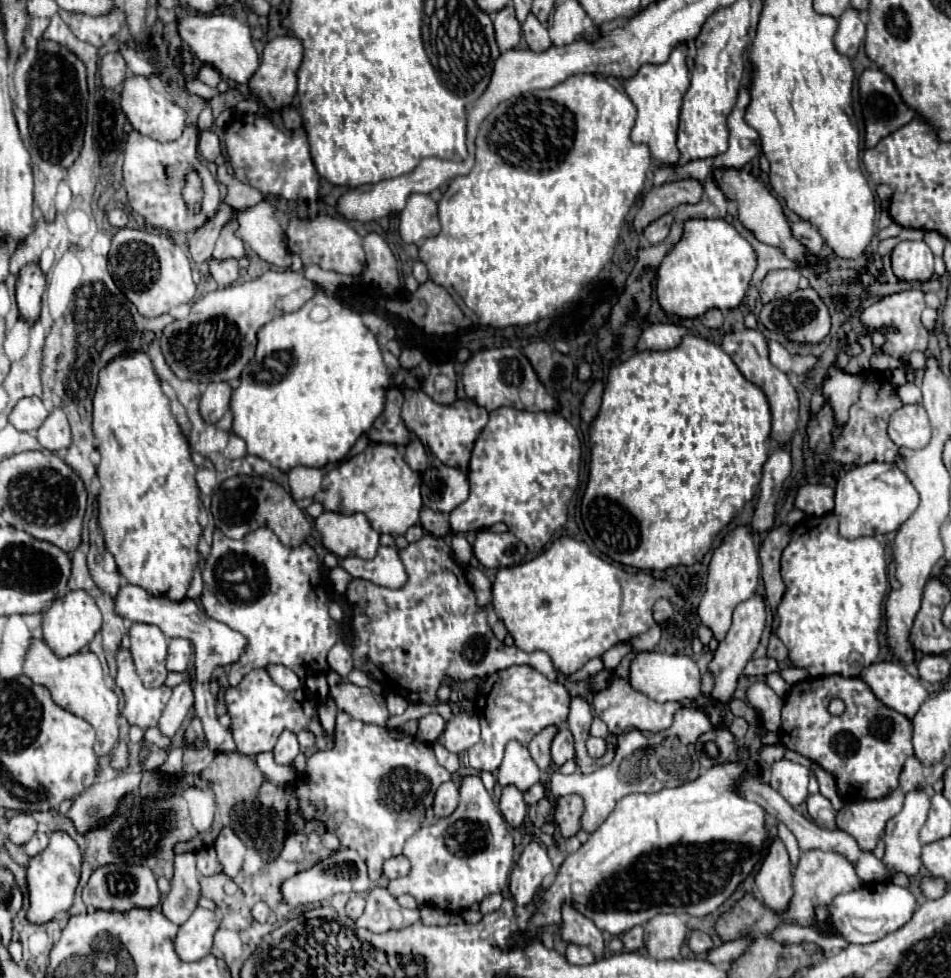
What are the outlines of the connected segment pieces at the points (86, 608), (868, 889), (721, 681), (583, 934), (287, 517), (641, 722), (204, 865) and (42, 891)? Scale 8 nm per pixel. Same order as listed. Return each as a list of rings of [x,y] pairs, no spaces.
[[[69,591],[65,597],[53,601],[53,605],[43,613],[41,629],[43,641],[49,645],[49,649],[57,657],[69,657],[83,651],[93,641],[95,633],[101,629],[101,611],[85,591]]]
[[[887,881],[887,883],[871,883],[861,889],[837,895],[829,905],[829,913],[835,931],[849,943],[873,943],[901,929],[911,919],[915,907],[917,899],[909,889]]]
[[[755,595],[755,597],[737,605],[737,609],[733,611],[733,625],[731,625],[727,637],[719,643],[715,655],[709,663],[709,669],[715,675],[715,689],[713,689],[715,699],[727,703],[733,697],[735,687],[737,687],[737,679],[743,673],[747,661],[753,657],[765,625],[767,625],[767,607],[765,607],[765,597],[763,595]]]
[[[563,903],[559,935],[565,943],[577,943],[577,945],[585,945],[593,949],[595,957],[601,957],[605,951],[603,933],[595,927],[591,919],[581,915],[571,903]]]
[[[239,475],[225,479],[213,493],[211,513],[217,529],[221,529],[229,539],[241,539],[253,529],[265,525],[269,527],[283,545],[301,545],[311,531],[311,525],[305,513],[297,507],[291,495],[275,481],[259,475]]]
[[[635,651],[627,653],[621,659],[619,667],[615,669],[609,687],[599,691],[599,693],[595,693],[595,699],[593,699],[595,715],[601,717],[607,723],[609,732],[616,736],[621,735],[623,731],[629,731],[629,729],[659,733],[659,731],[667,729],[673,723],[673,713],[681,707],[679,703],[655,703],[645,693],[633,689],[631,683],[629,683],[629,665],[631,665],[633,659],[635,659]]]
[[[213,845],[199,849],[195,855],[197,855],[197,869],[201,875],[215,875],[221,871],[221,863],[217,859]]]
[[[55,831],[49,839],[49,845],[45,851],[41,851],[37,857],[31,859],[27,865],[27,885],[29,885],[29,921],[33,923],[47,923],[57,913],[67,911],[73,905],[73,895],[79,883],[79,871],[81,871],[81,851],[79,845],[65,833]]]

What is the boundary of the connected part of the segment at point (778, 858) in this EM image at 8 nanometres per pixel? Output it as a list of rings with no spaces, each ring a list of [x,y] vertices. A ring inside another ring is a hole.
[[[779,837],[771,841],[767,857],[759,873],[755,875],[757,889],[763,897],[763,903],[775,911],[783,911],[793,895],[791,889],[791,861],[789,853]]]

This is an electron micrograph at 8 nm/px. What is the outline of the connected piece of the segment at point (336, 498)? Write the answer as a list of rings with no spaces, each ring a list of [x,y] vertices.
[[[369,443],[363,453],[351,457],[347,463],[335,467],[323,477],[323,485],[315,495],[315,501],[319,501],[325,511],[343,515],[363,513],[377,533],[389,533],[397,537],[405,535],[407,529],[421,525],[419,513],[423,503],[419,487],[421,475],[407,465],[403,451],[397,445]]]

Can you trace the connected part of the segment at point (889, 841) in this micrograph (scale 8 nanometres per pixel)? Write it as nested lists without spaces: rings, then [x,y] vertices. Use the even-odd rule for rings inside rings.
[[[911,791],[905,797],[905,805],[901,809],[901,813],[897,813],[893,819],[889,819],[887,829],[885,829],[885,855],[883,855],[883,865],[889,869],[889,879],[893,879],[897,873],[905,873],[907,877],[913,877],[919,873],[921,861],[919,861],[919,853],[921,853],[921,843],[919,843],[919,829],[925,823],[927,811],[929,811],[929,797],[925,791]]]

